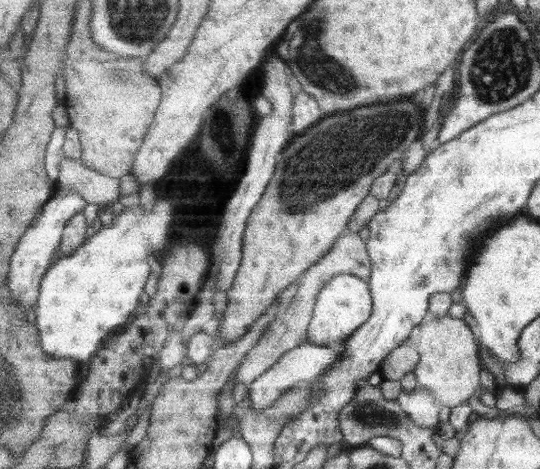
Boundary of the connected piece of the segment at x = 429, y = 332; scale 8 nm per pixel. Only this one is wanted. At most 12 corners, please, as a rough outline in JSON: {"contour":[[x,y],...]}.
{"contour":[[462,319],[419,325],[413,373],[443,406],[482,388],[479,339]]}

